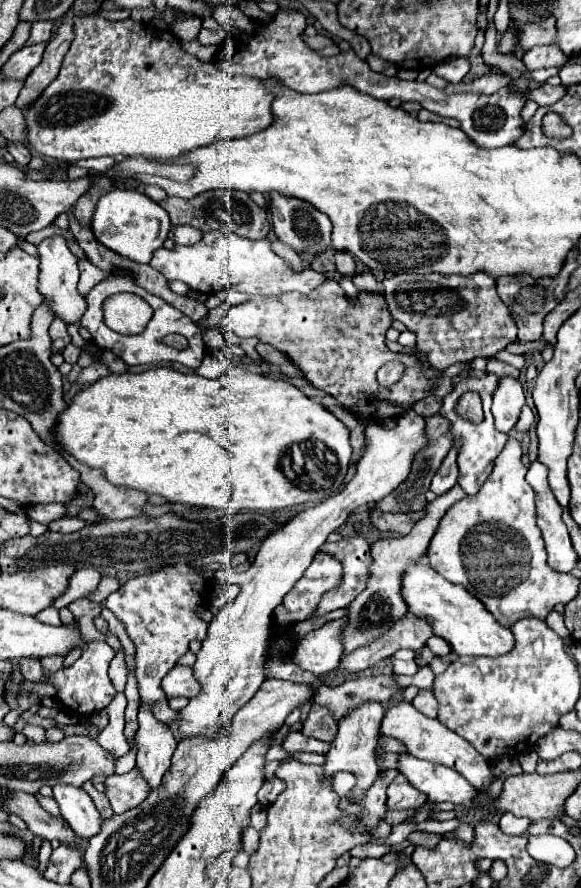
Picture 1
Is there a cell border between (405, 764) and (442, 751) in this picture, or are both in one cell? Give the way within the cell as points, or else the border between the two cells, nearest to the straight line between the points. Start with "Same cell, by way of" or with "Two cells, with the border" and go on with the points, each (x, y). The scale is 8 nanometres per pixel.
Two cells, with the border (408, 752), (419, 759), (426, 759), (427, 761), (433, 761), (433, 763), (446, 765), (457, 771), (457, 773), (464, 775), (465, 779), (469, 781)

